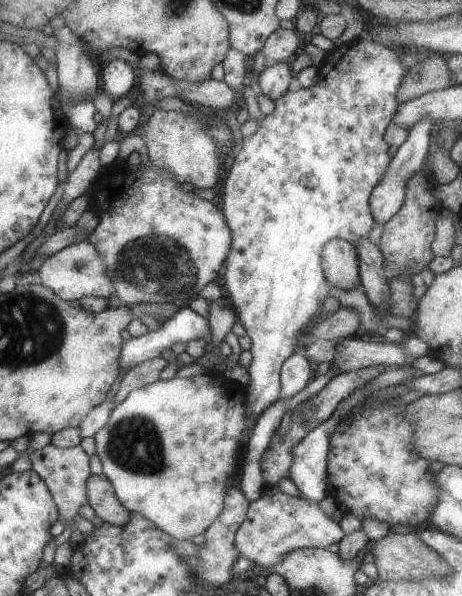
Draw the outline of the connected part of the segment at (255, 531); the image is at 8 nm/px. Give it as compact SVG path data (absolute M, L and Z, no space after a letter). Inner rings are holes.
M264 486L260 499L250 504L246 519L235 536L235 547L240 556L268 572L268 568L279 565L292 551L328 549L338 546L342 537L345 537L344 531L319 509L318 503L285 495L278 486Z

